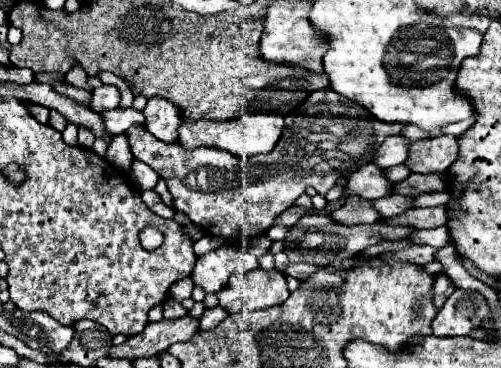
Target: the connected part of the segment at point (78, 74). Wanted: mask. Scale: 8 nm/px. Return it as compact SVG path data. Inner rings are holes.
M78 64L70 68L70 72L64 76L64 80L66 80L68 84L72 84L72 86L78 86L78 88L90 90L90 88L86 86L86 72L84 72L84 68L78 66Z

